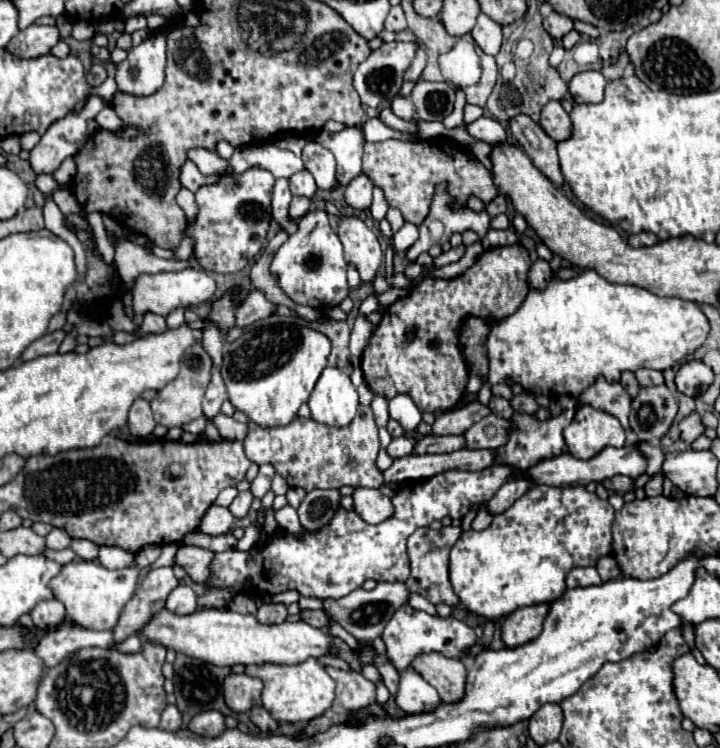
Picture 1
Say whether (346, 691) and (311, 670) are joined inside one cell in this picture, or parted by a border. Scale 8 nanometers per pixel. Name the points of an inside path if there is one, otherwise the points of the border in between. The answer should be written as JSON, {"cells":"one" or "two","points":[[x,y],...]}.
{"cells":"two","points":[[303,725],[322,716],[334,702],[336,684],[331,676],[327,674],[325,667]]}

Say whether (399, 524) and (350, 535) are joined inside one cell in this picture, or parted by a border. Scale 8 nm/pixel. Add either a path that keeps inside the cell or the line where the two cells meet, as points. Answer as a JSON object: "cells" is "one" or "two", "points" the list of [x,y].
{"cells":"one","points":[[380,551]]}

